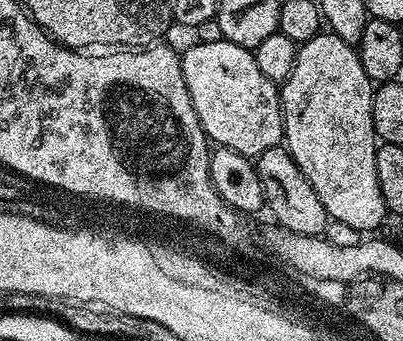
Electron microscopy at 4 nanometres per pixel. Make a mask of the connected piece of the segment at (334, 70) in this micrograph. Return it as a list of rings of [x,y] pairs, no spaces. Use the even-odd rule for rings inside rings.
[[[322,33],[311,37],[311,41],[300,44],[297,48],[297,64],[295,69],[291,69],[291,77],[287,77],[285,83],[280,84],[279,94],[281,97],[281,115],[285,118],[285,134],[283,136],[284,146],[287,148],[290,157],[295,161],[295,165],[299,165],[299,169],[303,173],[303,177],[307,177],[307,181],[315,189],[315,193],[319,197],[319,201],[323,201],[323,209],[327,209],[330,220],[343,225],[351,225],[351,229],[362,233],[373,233],[377,226],[384,219],[387,219],[385,202],[379,193],[379,177],[375,177],[375,153],[379,146],[379,140],[373,122],[371,121],[371,105],[373,104],[373,92],[375,84],[372,79],[367,77],[367,73],[363,69],[361,59],[357,56],[356,46],[343,41],[339,36],[332,33]]]

